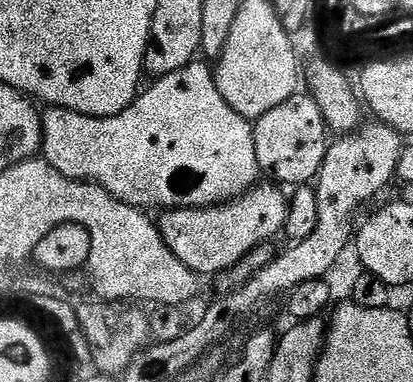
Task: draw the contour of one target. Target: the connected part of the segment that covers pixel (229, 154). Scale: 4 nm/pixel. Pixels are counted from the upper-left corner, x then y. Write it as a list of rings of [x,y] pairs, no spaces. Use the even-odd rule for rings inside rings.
[[[189,63],[183,69],[158,77],[152,88],[144,87],[134,102],[116,116],[86,116],[73,110],[48,107],[41,116],[42,159],[71,180],[100,184],[113,198],[144,210],[205,208],[224,204],[249,191],[261,176],[253,146],[252,121],[237,114],[221,98],[212,65],[199,63]]]

